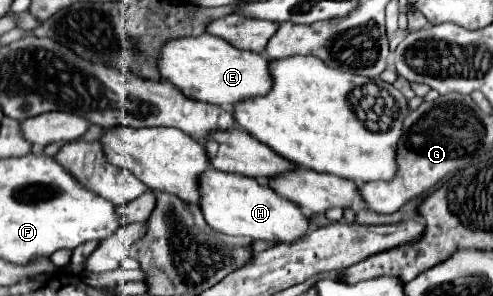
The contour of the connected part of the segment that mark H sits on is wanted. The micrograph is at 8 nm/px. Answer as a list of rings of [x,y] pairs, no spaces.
[[[206,170],[198,178],[200,200],[198,206],[204,214],[204,220],[210,228],[232,234],[232,236],[250,236],[254,240],[274,240],[274,242],[294,242],[302,238],[308,230],[308,216],[278,196],[262,180],[246,178],[240,174],[226,174],[220,170]]]

